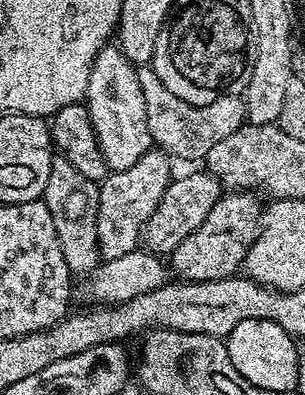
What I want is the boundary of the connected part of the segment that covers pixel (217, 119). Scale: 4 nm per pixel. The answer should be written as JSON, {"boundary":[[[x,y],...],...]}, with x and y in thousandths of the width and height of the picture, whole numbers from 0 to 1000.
{"boundary":[[[495,167],[449,170],[446,182],[466,238],[475,241],[479,296],[502,367],[580,408],[584,403],[666,408],[702,370],[702,359],[728,359],[728,349],[767,339],[767,329],[800,322],[813,301],[797,241],[702,248],[702,258],[685,263],[626,263],[597,258],[597,248],[577,246],[574,238],[557,238],[557,228],[531,218],[518,187],[505,187]]]}

